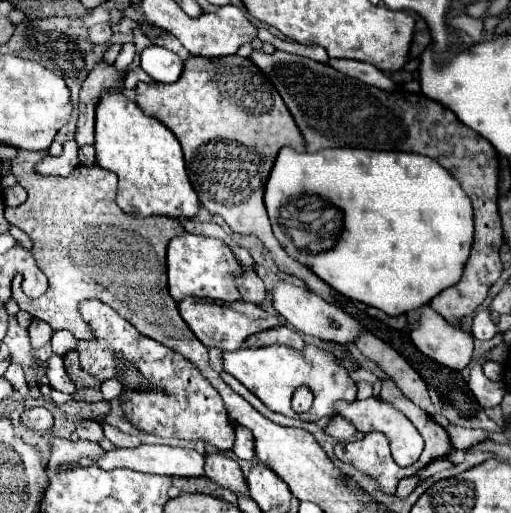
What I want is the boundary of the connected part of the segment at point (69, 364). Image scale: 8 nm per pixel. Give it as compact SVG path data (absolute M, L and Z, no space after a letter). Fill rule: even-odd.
M72 350L72 352L68 352L64 356L64 366L66 366L68 376L76 384L76 388L82 392L82 400L86 400L86 402L100 402L100 400L104 400L104 396L100 392L100 380L96 380L92 374L88 374L80 366L80 356L78 356L76 350Z

